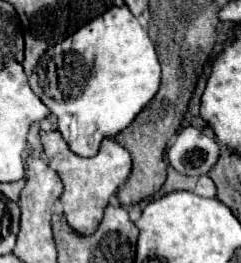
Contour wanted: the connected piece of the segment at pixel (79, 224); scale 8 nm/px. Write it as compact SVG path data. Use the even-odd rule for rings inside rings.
M57 130L55 132L41 132L39 136L43 142L43 150L47 154L49 166L59 174L59 178L63 180L63 186L65 186L59 200L63 204L63 214L67 218L67 224L77 234L91 236L103 218L103 210L109 204L109 198L117 192L117 188L127 180L127 176L131 172L129 152L123 146L119 146L115 140L105 138L95 156L83 158L83 156L77 156L75 152L69 150L67 142L61 138L61 134Z

